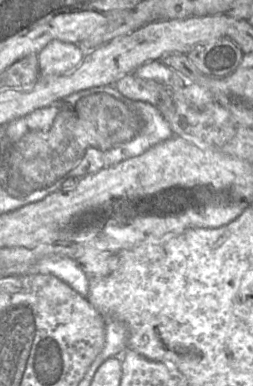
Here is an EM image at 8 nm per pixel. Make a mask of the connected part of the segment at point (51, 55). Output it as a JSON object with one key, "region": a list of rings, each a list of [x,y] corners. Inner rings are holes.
{"region":[[[52,40],[38,54],[40,76],[59,75],[78,66],[85,54],[73,43]]]}

